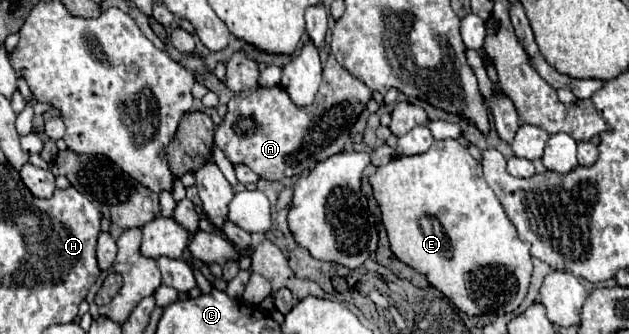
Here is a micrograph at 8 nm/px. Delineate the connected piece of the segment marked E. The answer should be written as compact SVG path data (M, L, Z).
M435 140L425 154L399 156L387 166L377 168L369 182L383 214L391 250L401 262L425 274L431 286L441 290L461 312L469 316L501 316L519 308L525 300L533 274L529 244L519 240L505 208L487 186L481 166L459 140Z

